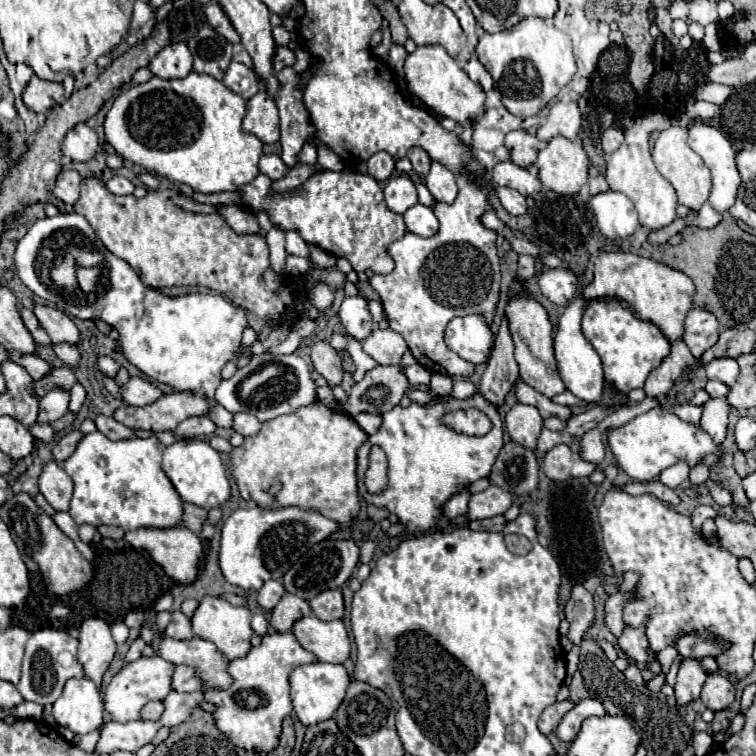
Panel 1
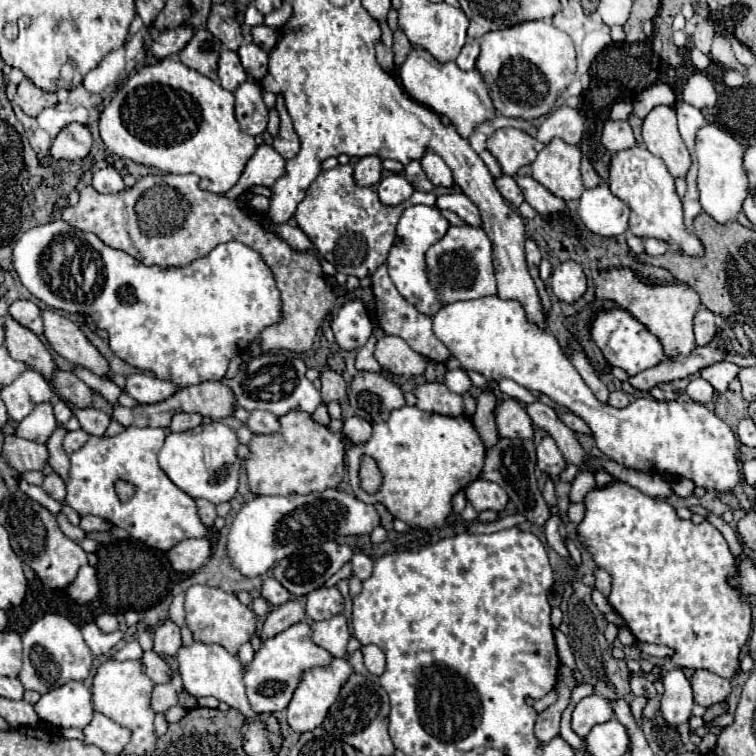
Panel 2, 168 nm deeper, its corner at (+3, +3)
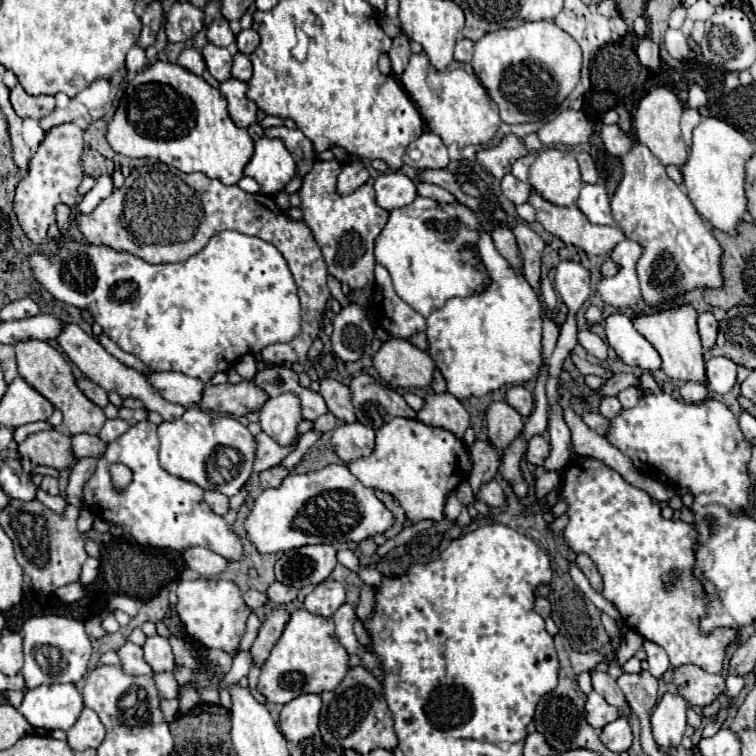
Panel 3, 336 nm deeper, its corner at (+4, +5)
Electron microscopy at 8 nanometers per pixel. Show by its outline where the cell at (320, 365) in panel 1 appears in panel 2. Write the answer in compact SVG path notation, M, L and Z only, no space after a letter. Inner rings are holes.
M325 369L321 373L321 397L323 397L323 403L331 403L331 401L343 401L345 399L345 381L339 373L335 373L333 369Z

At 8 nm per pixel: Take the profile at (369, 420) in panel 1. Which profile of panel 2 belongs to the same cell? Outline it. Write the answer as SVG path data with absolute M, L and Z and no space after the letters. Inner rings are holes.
M349 417L349 419L345 419L343 435L345 435L347 443L351 443L351 445L365 443L371 437L371 423L361 417Z

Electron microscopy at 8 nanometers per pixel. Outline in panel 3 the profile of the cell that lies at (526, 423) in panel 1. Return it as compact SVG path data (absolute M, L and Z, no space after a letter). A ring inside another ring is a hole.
M506 401L492 403L486 411L486 433L496 449L504 449L522 431L520 413Z

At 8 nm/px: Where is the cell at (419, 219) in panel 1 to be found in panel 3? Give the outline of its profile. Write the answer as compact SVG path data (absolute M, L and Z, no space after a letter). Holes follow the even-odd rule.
M416 197L410 205L394 209L390 213L390 219L388 219L386 227L382 229L382 233L376 239L376 251L374 251L376 261L382 263L388 269L398 297L402 301L406 301L422 317L428 317L432 311L440 309L452 297L468 297L468 295L484 291L486 269L478 267L478 261L470 253L470 249L464 247L464 243L476 245L480 227L482 227L480 217L462 203L442 207L432 199Z

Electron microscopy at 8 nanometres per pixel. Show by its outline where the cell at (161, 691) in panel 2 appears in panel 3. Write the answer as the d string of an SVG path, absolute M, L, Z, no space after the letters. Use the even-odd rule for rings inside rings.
M170 671L156 673L154 675L154 683L156 683L160 699L174 699L174 697L178 697L178 683L174 679L174 673L170 673Z

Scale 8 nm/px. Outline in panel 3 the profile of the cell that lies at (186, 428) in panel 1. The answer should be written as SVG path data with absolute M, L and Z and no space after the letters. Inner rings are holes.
M64 323L60 335L56 337L58 345L62 347L62 351L70 357L70 361L90 379L94 381L96 385L100 385L104 391L112 391L116 389L120 393L120 397L138 397L140 401L144 401L146 409L148 411L156 411L164 417L164 421L176 421L184 415L186 407L182 405L174 405L174 403L168 403L166 399L162 399L160 395L156 395L156 391L152 391L152 387L148 387L148 381L146 381L146 375L138 373L136 369L130 369L126 365L122 365L116 357L112 357L110 353L106 353L106 349L94 339L90 337L88 333L84 333L78 325L74 323Z

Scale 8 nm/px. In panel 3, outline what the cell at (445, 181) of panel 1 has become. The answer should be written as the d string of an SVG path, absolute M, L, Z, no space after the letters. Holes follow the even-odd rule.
M424 131L416 141L412 141L404 155L404 163L414 169L446 169L448 161L446 145L436 133L430 131Z

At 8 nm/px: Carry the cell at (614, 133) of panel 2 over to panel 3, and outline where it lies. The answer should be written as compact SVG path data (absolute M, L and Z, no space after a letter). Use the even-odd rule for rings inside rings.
M602 123L602 127L600 127L600 137L602 137L608 153L612 153L612 155L616 155L616 157L628 153L630 147L632 147L630 135L624 133L618 125L604 125L604 123Z

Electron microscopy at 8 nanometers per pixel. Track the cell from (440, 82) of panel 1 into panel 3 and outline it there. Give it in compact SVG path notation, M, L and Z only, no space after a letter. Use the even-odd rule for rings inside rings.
M418 53L410 57L410 63L400 79L406 93L426 119L428 129L440 135L444 145L456 143L462 149L472 143L488 143L496 135L500 125L498 107L480 85L480 79L476 77L470 63L452 61L444 71L436 71L436 67L432 67L432 63L428 61L428 55Z

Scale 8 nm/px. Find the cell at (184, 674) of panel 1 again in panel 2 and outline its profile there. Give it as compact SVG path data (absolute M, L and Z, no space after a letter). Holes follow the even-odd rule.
M145 651L141 657L141 663L145 665L145 673L153 683L165 683L171 677L169 665L153 651Z

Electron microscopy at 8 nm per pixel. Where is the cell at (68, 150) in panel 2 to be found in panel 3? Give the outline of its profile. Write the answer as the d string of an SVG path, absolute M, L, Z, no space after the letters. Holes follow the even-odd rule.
M62 123L58 127L52 127L32 157L28 177L24 177L16 187L14 211L22 229L34 243L42 243L42 239L46 239L48 225L56 221L54 217L56 203L66 203L70 207L78 203L80 199L78 185L84 179L76 177L76 173L80 171L82 149L84 149L84 131L78 125Z

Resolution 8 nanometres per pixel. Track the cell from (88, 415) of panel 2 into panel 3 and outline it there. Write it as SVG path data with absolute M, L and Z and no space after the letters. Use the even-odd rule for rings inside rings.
M26 339L26 341L18 341L14 345L16 349L16 361L18 361L18 373L36 389L40 391L56 409L60 409L64 413L64 425L72 435L78 433L90 433L90 435L98 435L106 415L104 411L94 405L76 385L74 375L70 365L64 361L64 357L46 341L40 339Z

